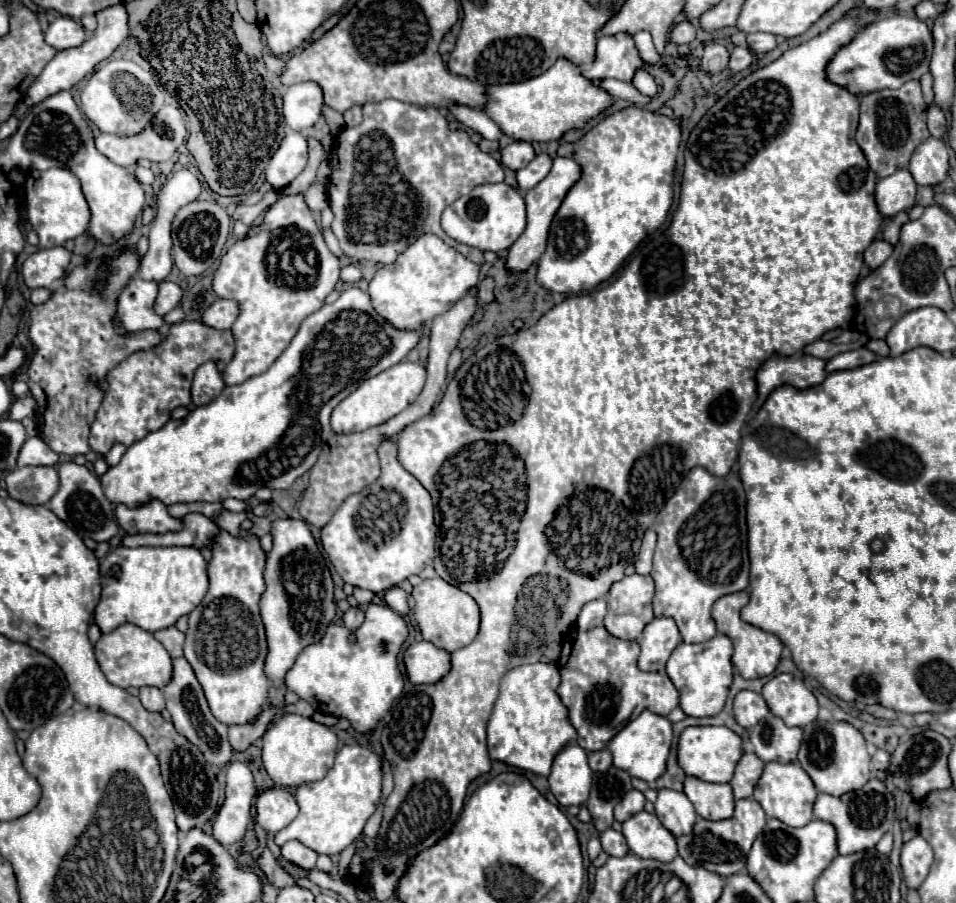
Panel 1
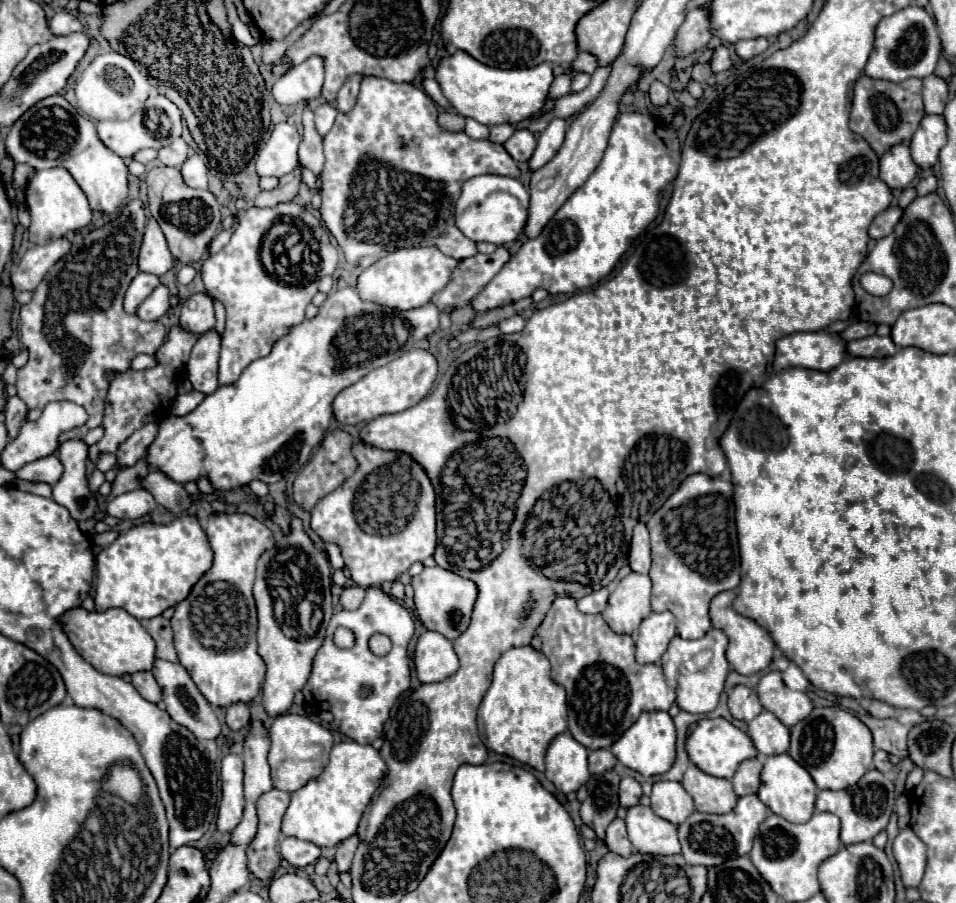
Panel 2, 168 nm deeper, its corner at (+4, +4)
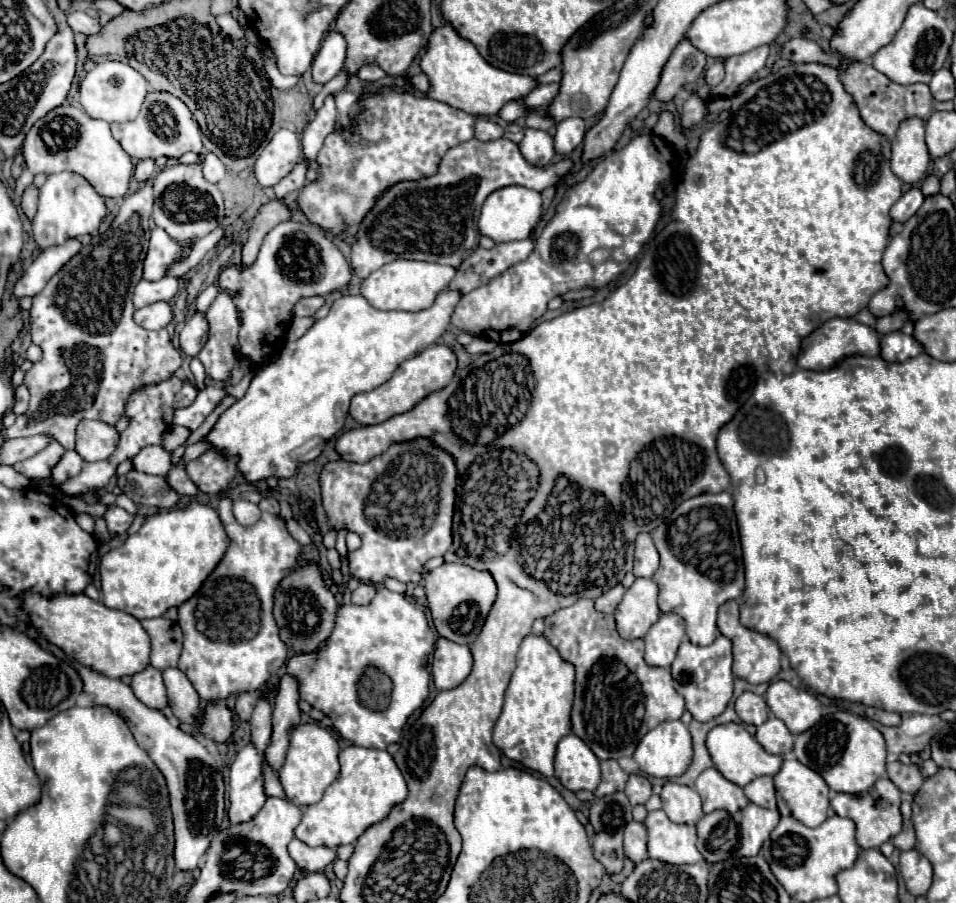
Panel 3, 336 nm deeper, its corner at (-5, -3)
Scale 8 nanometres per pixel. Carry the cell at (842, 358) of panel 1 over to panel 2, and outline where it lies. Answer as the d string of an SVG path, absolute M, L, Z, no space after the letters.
M872 335L848 343L848 355L854 357L890 357L894 353L896 353L896 345L890 335L888 337Z

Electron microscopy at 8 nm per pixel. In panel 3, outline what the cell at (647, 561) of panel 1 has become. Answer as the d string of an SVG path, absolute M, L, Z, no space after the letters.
M639 534L635 540L635 566L633 574L635 576L645 576L651 578L659 568L659 554L653 546L653 540L649 534Z

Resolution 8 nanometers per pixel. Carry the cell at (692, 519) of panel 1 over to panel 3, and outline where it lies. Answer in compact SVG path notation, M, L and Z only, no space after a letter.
M705 492L701 496L689 498L673 510L673 516L659 524L653 530L653 542L661 556L661 566L655 572L653 580L659 586L659 608L661 612L677 612L687 624L687 636L697 646L709 646L717 636L717 608L733 598L739 598L745 590L743 576L743 556L741 556L741 540L737 530L737 520L733 512L733 496L729 492L711 494Z

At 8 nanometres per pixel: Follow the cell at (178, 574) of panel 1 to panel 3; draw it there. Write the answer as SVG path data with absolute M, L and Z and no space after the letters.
M193 502L185 510L169 510L169 512L159 512L155 516L149 516L137 534L129 536L121 546L113 548L101 558L99 572L101 572L103 604L107 608L127 612L137 620L159 618L169 608L181 606L201 588L205 578L223 560L227 546L229 546L229 538L221 526L217 512L205 504Z

